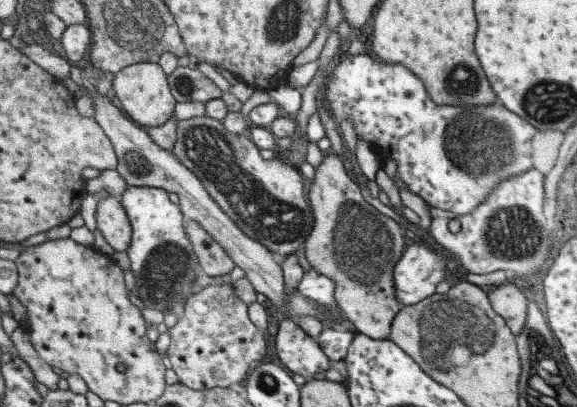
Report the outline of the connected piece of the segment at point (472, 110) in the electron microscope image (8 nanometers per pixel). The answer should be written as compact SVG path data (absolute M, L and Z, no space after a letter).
M369 53L346 57L331 68L323 90L324 98L337 121L349 119L356 137L373 148L380 162L394 159L395 175L429 207L443 209L454 215L470 213L502 179L532 167L530 139L536 133L532 125L500 105L438 105L426 97L420 81L402 65L376 61Z

